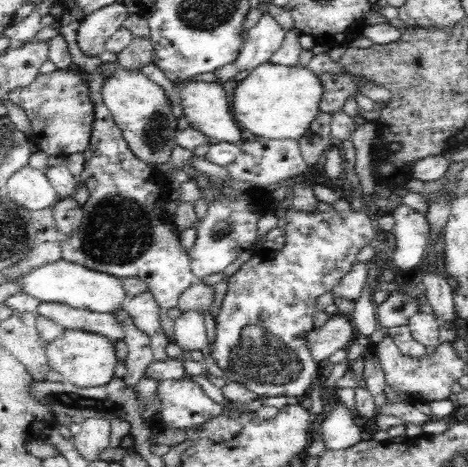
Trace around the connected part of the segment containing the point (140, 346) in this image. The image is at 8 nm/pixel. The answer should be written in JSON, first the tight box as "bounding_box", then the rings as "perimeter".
{"bounding_box":[114,308,155,386],"perimeter":[[[120,308],[118,312],[114,312],[114,315],[124,330],[125,342],[129,351],[125,361],[126,375],[123,380],[126,385],[133,386],[145,378],[148,366],[155,362],[151,338],[132,323],[132,319],[125,308]]]}

